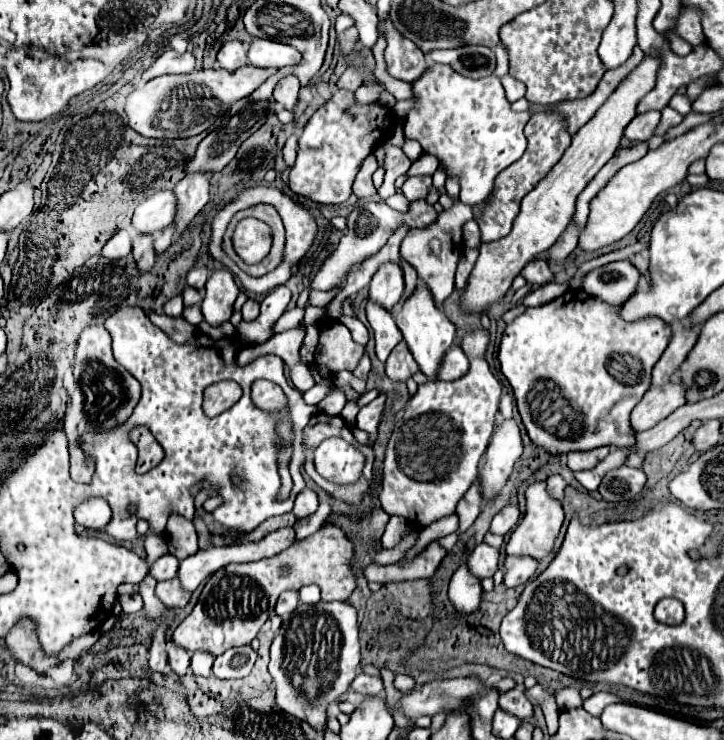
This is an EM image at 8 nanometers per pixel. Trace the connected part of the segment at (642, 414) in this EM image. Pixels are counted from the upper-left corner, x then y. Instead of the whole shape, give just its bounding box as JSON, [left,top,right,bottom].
[631,378,685,432]

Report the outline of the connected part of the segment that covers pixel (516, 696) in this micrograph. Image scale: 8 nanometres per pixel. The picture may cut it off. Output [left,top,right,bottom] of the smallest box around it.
[499,688,533,720]

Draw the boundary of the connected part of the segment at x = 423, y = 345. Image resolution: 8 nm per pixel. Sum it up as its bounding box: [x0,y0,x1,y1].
[393,286,455,380]

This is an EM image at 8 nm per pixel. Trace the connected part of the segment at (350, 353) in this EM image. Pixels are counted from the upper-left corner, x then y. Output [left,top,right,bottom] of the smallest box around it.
[315,322,365,374]

